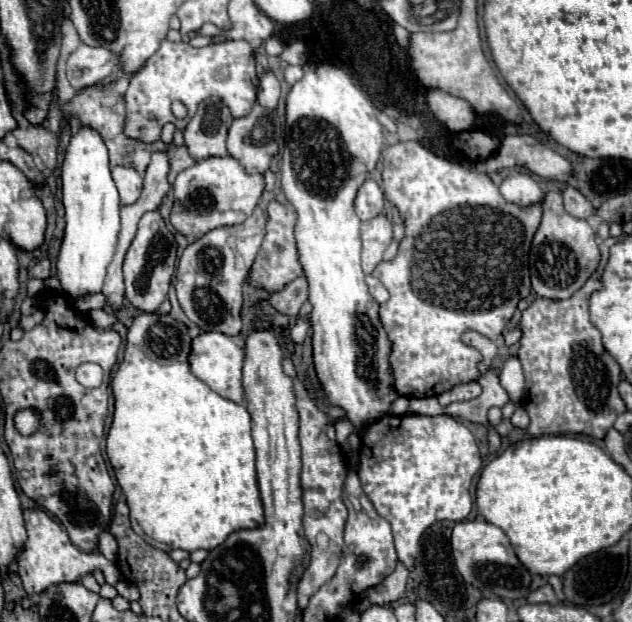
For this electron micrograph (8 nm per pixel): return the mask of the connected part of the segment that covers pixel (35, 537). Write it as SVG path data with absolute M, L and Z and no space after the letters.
M42 508L24 510L24 522L26 522L28 538L24 548L16 554L16 564L18 564L18 576L28 594L40 594L48 586L60 584L60 582L80 582L80 578L86 572L94 572L96 568L104 572L108 584L116 586L116 582L120 580L120 570L116 568L114 562L106 560L102 554L88 554L78 550L70 542L66 530L58 522L54 522Z

